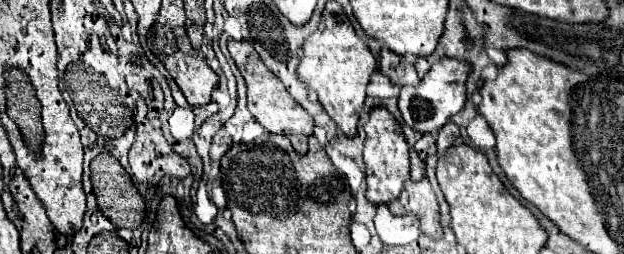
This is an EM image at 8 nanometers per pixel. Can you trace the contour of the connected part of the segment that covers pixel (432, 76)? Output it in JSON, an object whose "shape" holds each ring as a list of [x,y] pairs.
{"shape":[[[443,58],[439,62],[435,62],[431,66],[431,70],[427,72],[427,76],[421,80],[421,84],[415,86],[403,86],[401,88],[401,96],[399,96],[399,110],[403,116],[403,122],[425,134],[435,134],[445,122],[449,122],[449,118],[453,114],[457,114],[463,104],[465,104],[465,78],[467,72],[471,68],[459,60],[451,60],[451,58]]]}

